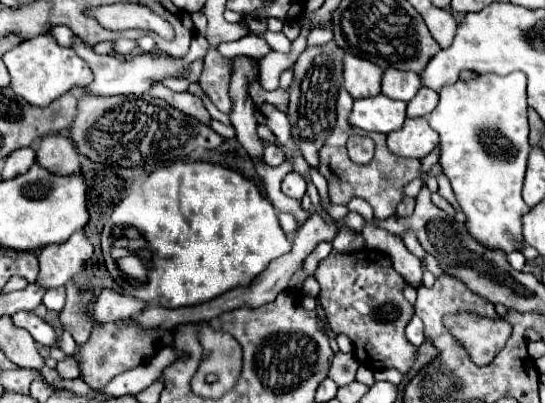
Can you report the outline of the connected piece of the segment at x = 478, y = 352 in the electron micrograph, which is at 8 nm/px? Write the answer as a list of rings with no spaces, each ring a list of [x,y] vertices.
[[[473,314],[449,316],[445,318],[445,326],[459,342],[463,342],[477,364],[491,362],[511,334],[511,326],[503,318],[489,320]]]

